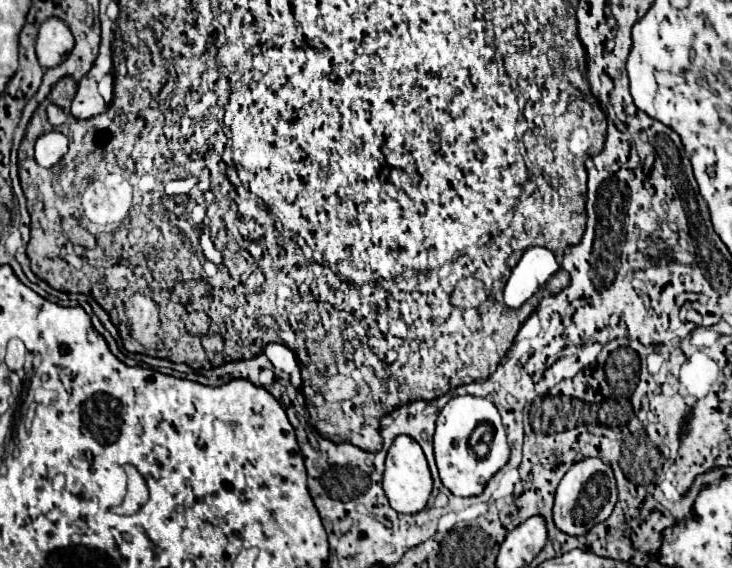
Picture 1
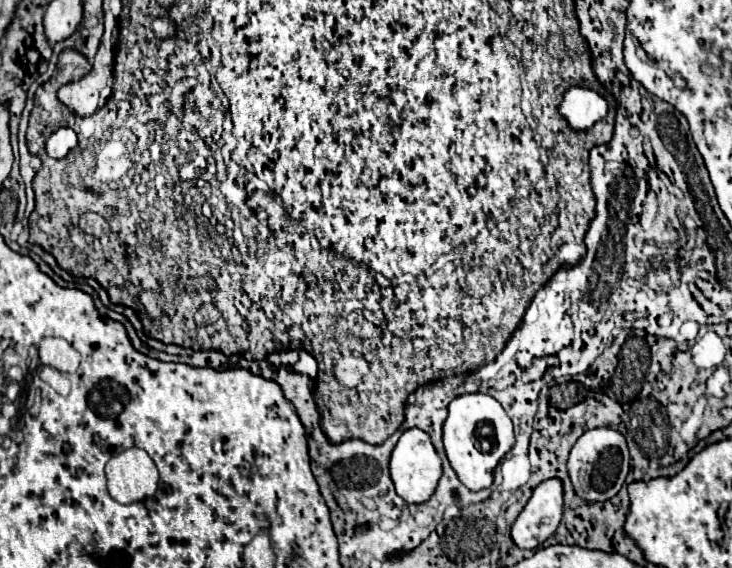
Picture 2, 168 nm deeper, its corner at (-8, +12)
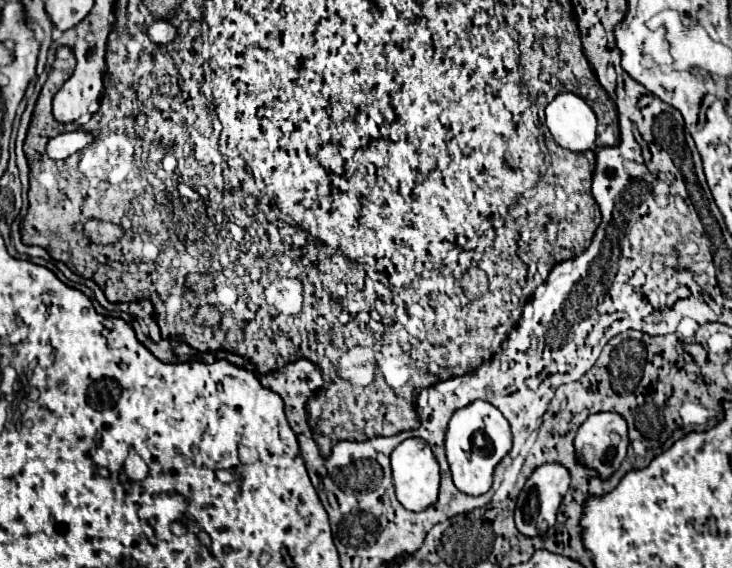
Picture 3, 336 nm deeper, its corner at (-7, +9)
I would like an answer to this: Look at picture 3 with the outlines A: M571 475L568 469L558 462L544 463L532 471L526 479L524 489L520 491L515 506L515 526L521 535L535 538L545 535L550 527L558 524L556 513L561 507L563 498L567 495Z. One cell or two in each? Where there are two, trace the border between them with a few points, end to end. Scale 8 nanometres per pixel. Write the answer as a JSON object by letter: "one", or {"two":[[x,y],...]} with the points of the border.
{"A":"one"}

